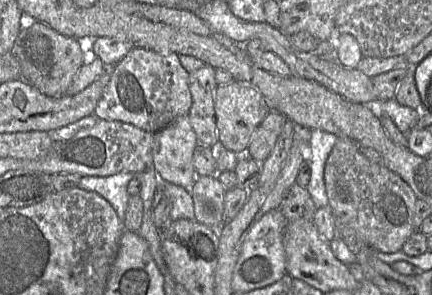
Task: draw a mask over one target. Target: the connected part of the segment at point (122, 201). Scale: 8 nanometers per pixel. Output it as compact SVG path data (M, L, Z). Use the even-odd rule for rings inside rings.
M128 171L106 177L83 176L77 187L83 190L96 192L104 197L124 223L130 197L127 192L127 186L133 178L134 174Z

